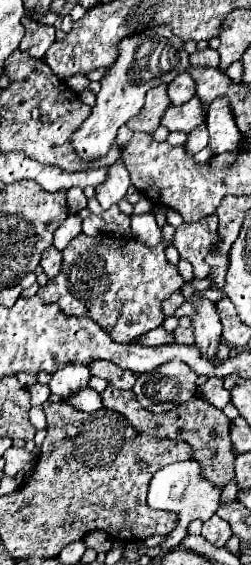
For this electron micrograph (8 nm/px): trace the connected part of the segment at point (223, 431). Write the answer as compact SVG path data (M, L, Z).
M108 385L100 395L102 395L104 407L126 415L138 433L186 441L192 447L190 457L202 465L204 477L208 481L216 483L218 487L226 487L234 479L234 453L232 453L232 443L230 443L230 419L220 409L210 405L208 401L194 397L194 399L180 403L178 407L174 407L166 413L154 415L154 413L146 411L134 397L128 399L128 391L116 389L114 385Z

